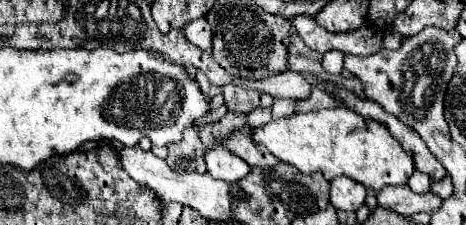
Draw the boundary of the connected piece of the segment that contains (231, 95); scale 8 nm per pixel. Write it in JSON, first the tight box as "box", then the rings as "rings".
{"box":[223,83,273,115],"rings":[[[231,83],[223,87],[223,97],[225,97],[225,107],[237,115],[247,115],[257,107],[271,107],[273,105],[271,95],[257,93],[253,89],[243,89],[243,87],[237,87]]]}

